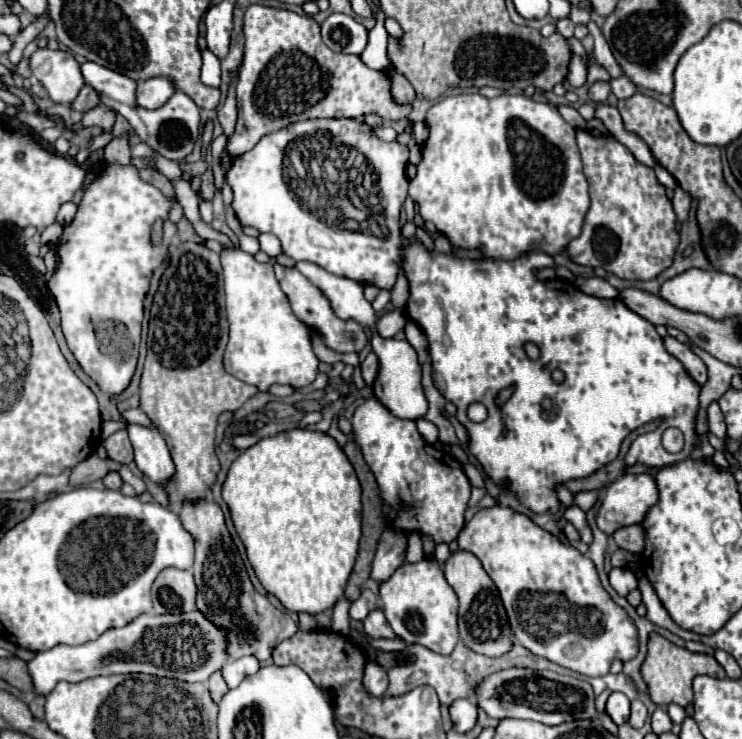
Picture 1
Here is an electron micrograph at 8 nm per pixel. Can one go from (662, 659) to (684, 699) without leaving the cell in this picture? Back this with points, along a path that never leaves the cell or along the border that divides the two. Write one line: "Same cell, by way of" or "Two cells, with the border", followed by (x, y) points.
Same cell, by way of (666, 671)

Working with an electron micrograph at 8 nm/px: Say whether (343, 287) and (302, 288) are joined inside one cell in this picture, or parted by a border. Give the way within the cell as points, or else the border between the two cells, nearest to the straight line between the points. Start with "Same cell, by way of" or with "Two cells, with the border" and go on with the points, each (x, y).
Two cells, with the border (296, 267), (301, 274), (304, 274), (315, 286), (318, 286), (323, 291), (323, 294), (327, 296), (335, 314), (339, 318), (350, 318), (361, 323)

